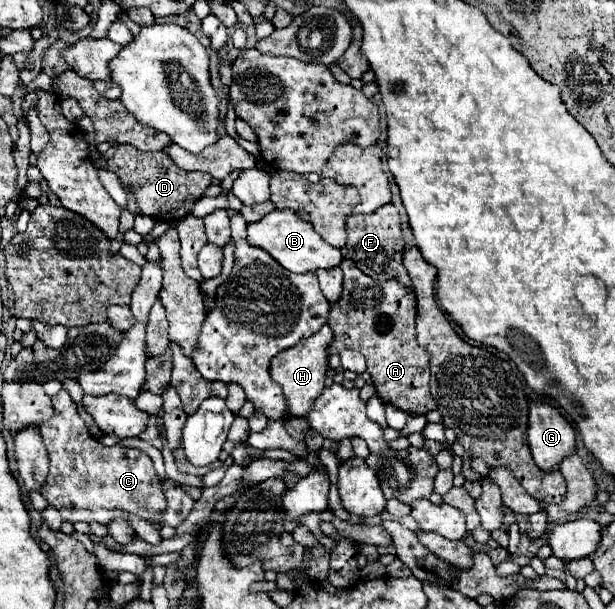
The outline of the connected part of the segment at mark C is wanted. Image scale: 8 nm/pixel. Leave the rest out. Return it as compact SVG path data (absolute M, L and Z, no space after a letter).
M61 390L57 396L53 396L53 408L53 420L47 420L39 426L43 444L51 460L47 484L41 488L41 494L51 506L61 512L63 520L95 520L99 524L109 524L115 518L125 518L125 514L139 512L143 508L151 512L165 510L165 496L159 476L153 468L151 458L145 452L123 448L119 444L107 448L97 442L89 434L67 390Z

